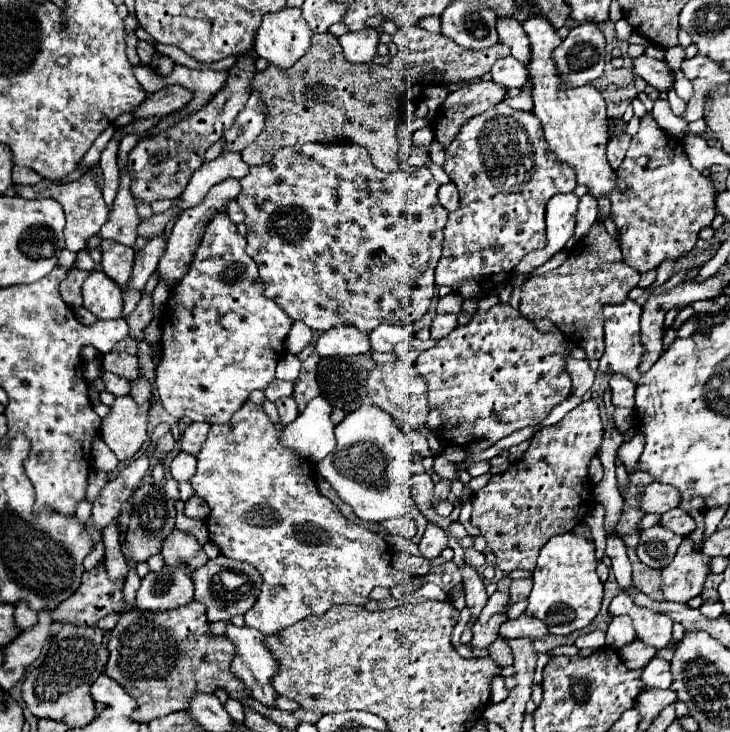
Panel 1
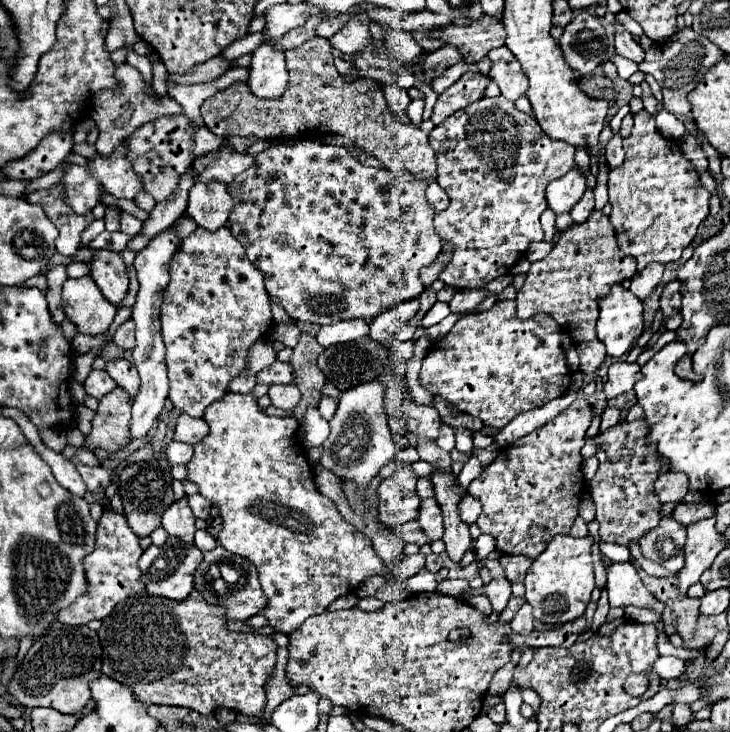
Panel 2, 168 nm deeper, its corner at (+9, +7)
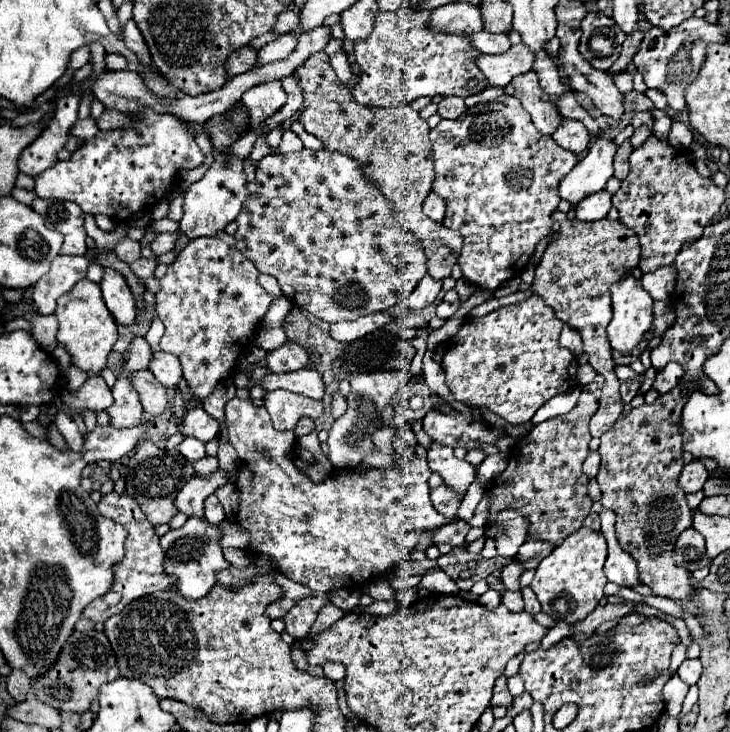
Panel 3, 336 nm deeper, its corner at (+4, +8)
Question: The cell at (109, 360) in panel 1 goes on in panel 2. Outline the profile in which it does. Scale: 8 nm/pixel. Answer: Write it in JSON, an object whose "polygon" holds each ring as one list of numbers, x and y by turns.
{"polygon":[[114,358,110,362,106,362,106,372,114,378,114,382,118,386,122,386,130,396,138,394,138,386,140,386,140,378,138,378,138,370,134,368,132,362,124,360,124,358]]}

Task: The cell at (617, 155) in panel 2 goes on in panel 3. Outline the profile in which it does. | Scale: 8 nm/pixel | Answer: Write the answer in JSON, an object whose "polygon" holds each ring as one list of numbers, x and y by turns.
{"polygon":[[625,141,619,149,617,149,617,155,615,155,615,177,617,179,625,179,629,175,629,155,631,155,633,147,629,141]]}

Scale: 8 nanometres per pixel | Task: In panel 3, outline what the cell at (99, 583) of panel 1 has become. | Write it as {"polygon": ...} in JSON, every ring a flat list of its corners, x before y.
{"polygon":[[111,491,111,493,101,497,97,507,99,507,99,513,103,517,109,517,115,523,123,525,129,531,129,537,127,537,127,543,125,543,125,559,115,569,115,583,113,583,111,591,107,595,101,595,95,601,91,601,83,611,83,617,89,619,89,621,95,621,95,623,97,621,107,621,111,615,121,613,123,607,129,605,135,599,139,599,143,595,149,595,149,593,155,593,155,591,171,589,173,583,175,583,175,577,165,573,165,567,163,567,165,565,165,553,159,545,159,535,155,531,155,525,151,525,147,521,145,513,141,511,141,507,135,499,131,499,127,493,119,495,119,493]]}

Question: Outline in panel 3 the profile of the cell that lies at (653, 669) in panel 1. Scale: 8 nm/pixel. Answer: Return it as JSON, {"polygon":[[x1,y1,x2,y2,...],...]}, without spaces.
{"polygon":[[685,659,683,665,677,669,677,675,687,683,695,685,701,677,701,661,699,659]]}

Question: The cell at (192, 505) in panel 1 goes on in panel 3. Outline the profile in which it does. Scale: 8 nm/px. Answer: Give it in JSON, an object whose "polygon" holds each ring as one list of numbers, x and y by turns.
{"polygon":[[209,495,205,499,205,519,209,523,221,523,225,519,225,511,223,505,219,503,219,499,215,495]]}

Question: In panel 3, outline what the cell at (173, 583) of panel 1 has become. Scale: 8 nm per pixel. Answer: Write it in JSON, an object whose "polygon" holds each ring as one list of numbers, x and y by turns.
{"polygon":[[189,517,189,521,181,529,173,529,161,537,161,547,163,551,167,551,167,559,177,561,175,589,183,597,191,597,191,599,205,597,217,583,217,573,229,567,229,561,225,561,219,541,221,541,219,527,205,521,205,517,203,521,199,517]]}

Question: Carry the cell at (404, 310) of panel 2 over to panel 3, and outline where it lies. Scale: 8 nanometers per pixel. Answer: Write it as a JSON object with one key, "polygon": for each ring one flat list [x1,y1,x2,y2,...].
{"polygon":[[429,273,419,281,419,285,415,287,415,291,411,293,409,297,409,307,411,311,417,311,417,309,423,309,427,305,431,305,435,301,435,297,439,295,441,291,441,281,439,279,433,279]]}

